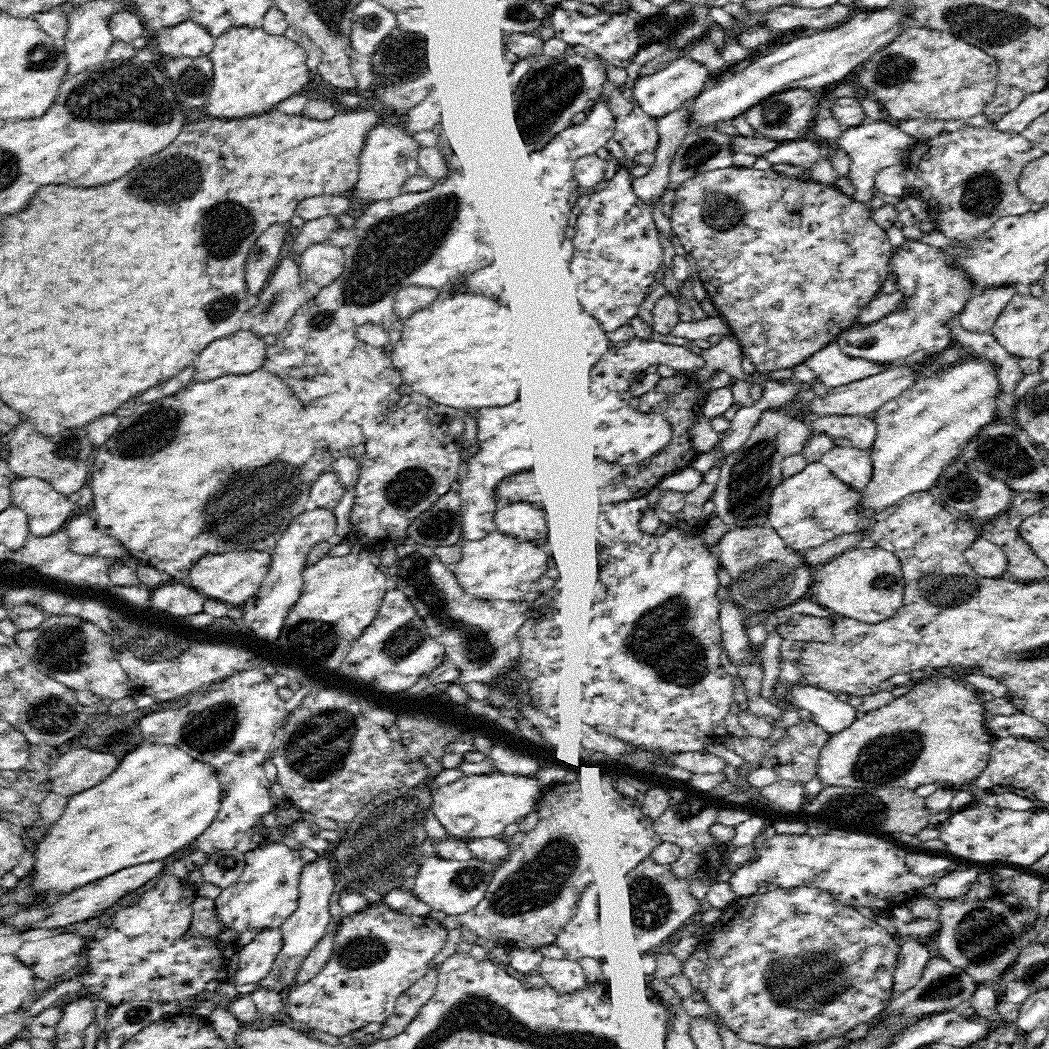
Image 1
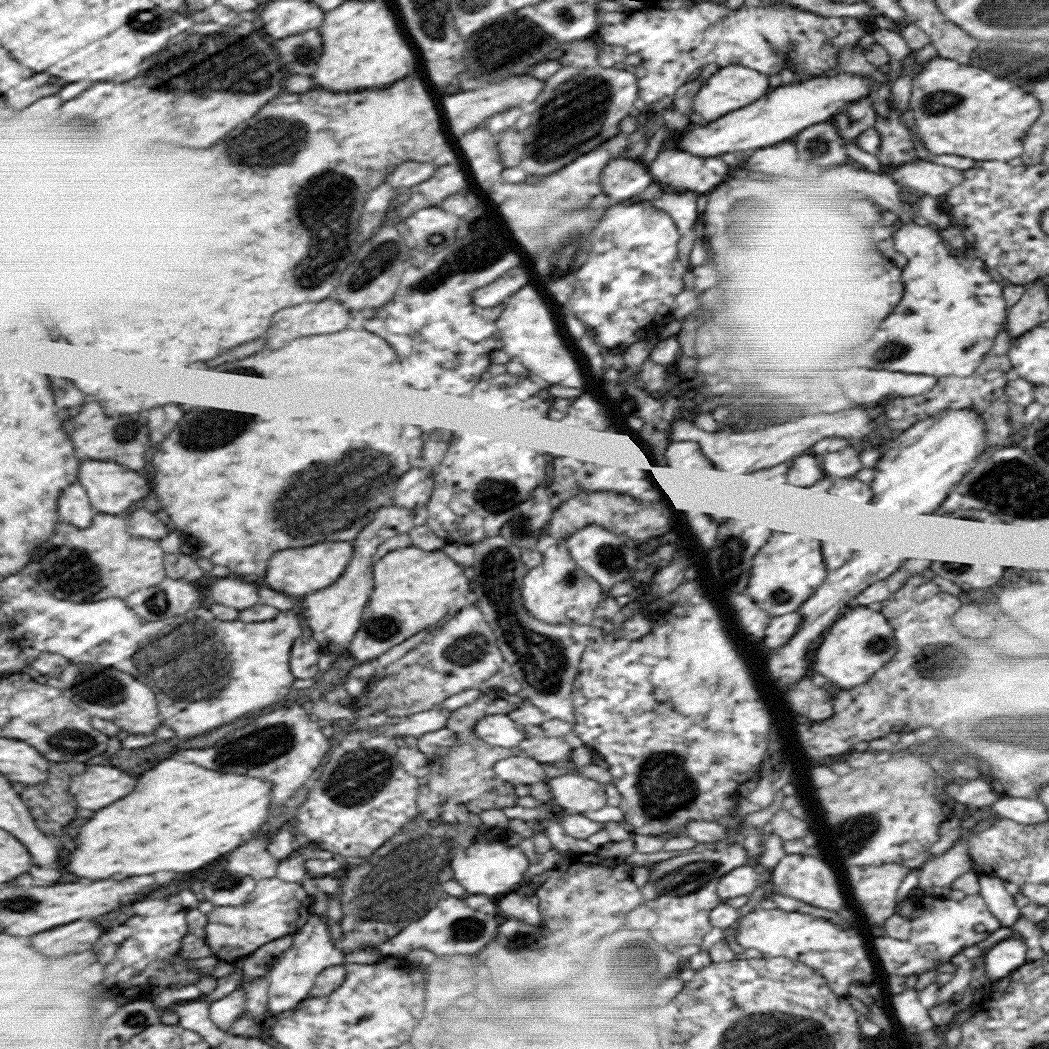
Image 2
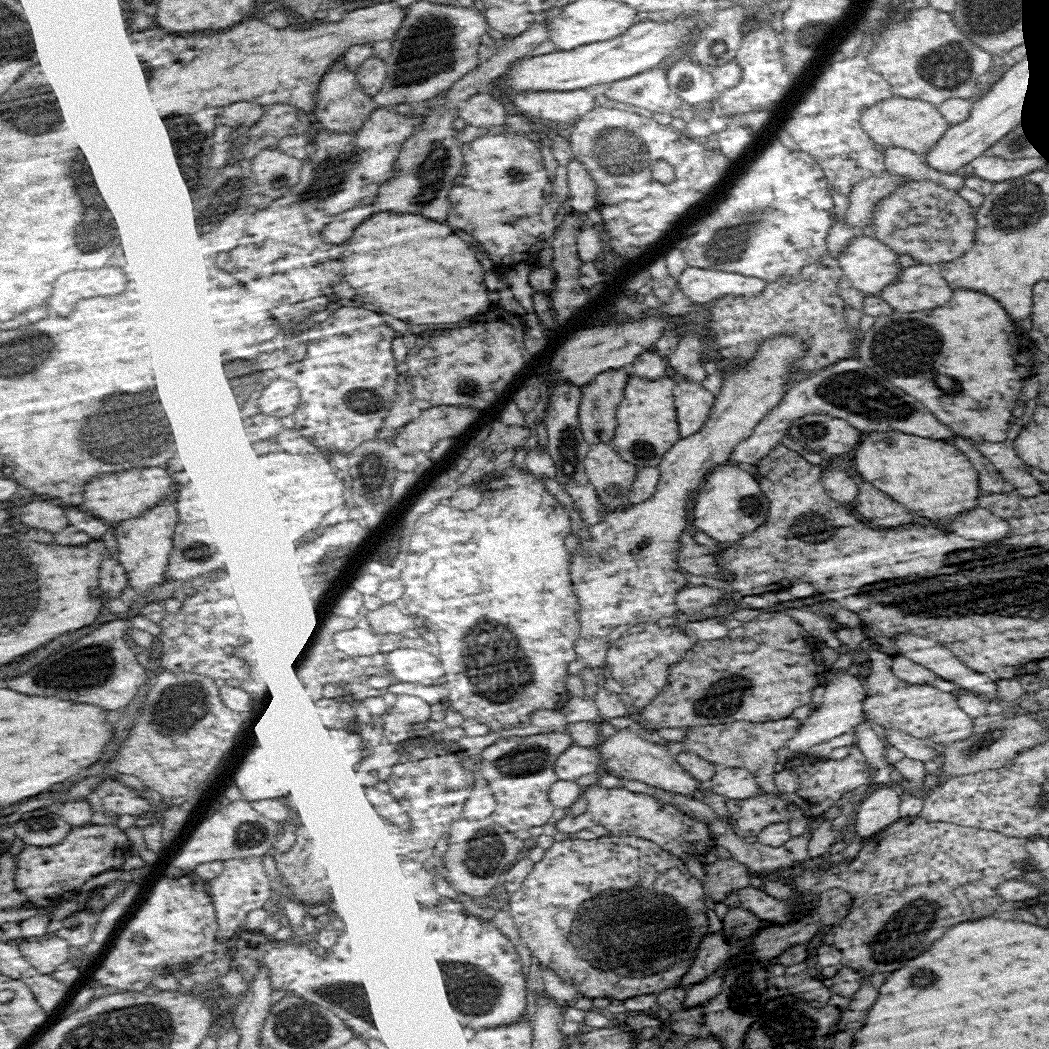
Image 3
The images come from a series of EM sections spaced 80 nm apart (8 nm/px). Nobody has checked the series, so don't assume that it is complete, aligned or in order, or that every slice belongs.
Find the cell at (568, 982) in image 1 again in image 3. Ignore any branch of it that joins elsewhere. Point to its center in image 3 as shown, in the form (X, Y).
(415, 882)

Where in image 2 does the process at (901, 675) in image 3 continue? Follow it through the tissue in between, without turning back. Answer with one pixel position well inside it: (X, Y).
(1027, 812)

